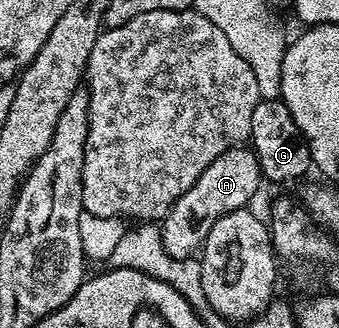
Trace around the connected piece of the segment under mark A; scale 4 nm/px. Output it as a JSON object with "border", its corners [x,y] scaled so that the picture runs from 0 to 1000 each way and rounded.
{"border":[[[693,445],[676,451],[578,555],[560,576],[501,631],[493,659],[472,674],[481,750],[510,784],[528,793],[569,784],[575,771],[605,744],[625,689],[661,652],[693,646],[729,631],[737,607],[761,585],[761,558],[776,558],[779,540],[761,503],[761,473],[749,466],[746,448]]]}

